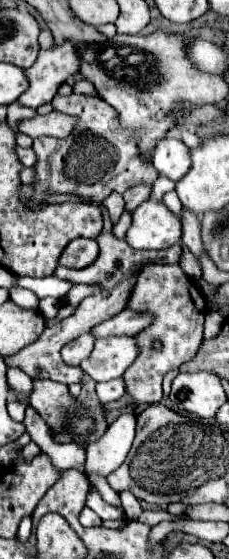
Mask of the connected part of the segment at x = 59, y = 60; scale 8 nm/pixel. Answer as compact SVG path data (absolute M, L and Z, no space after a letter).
M71 42L63 46L51 46L49 50L41 50L39 58L31 68L27 68L29 88L19 96L21 106L39 108L47 104L57 94L59 84L63 84L71 74L79 70L79 58Z

